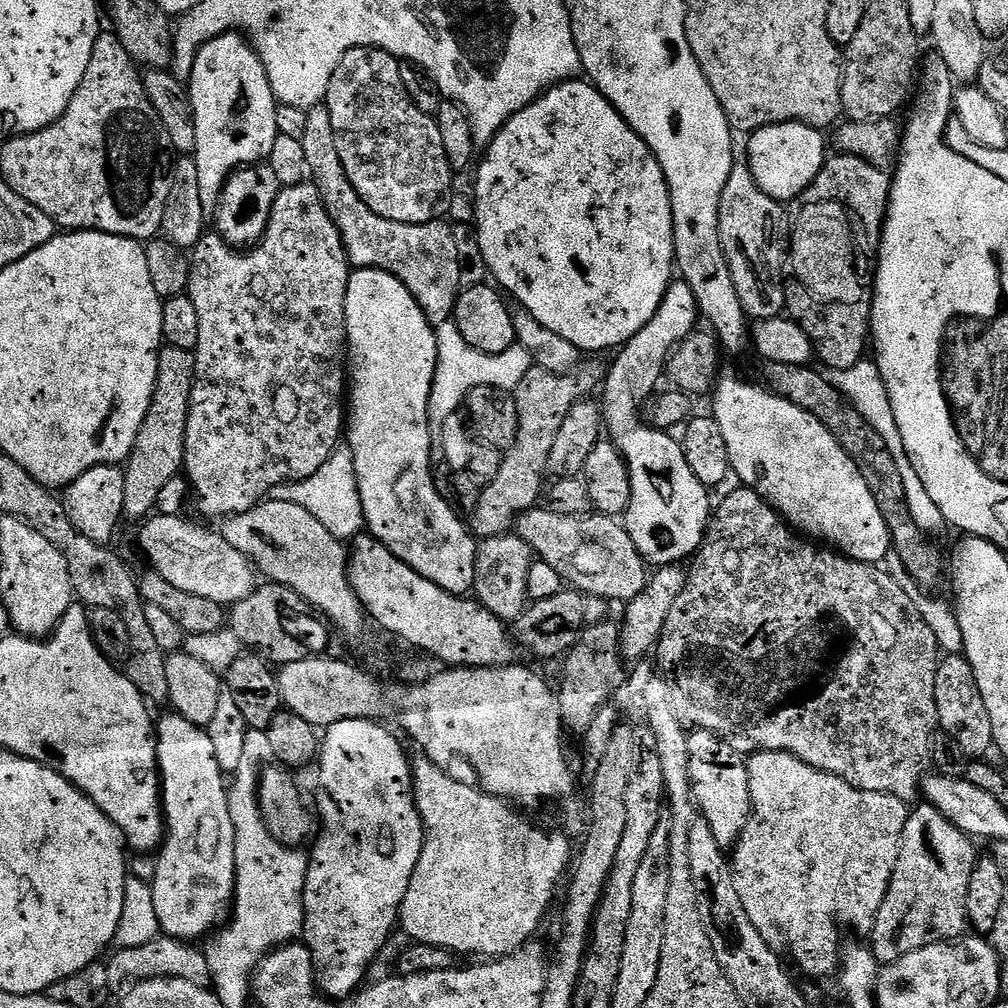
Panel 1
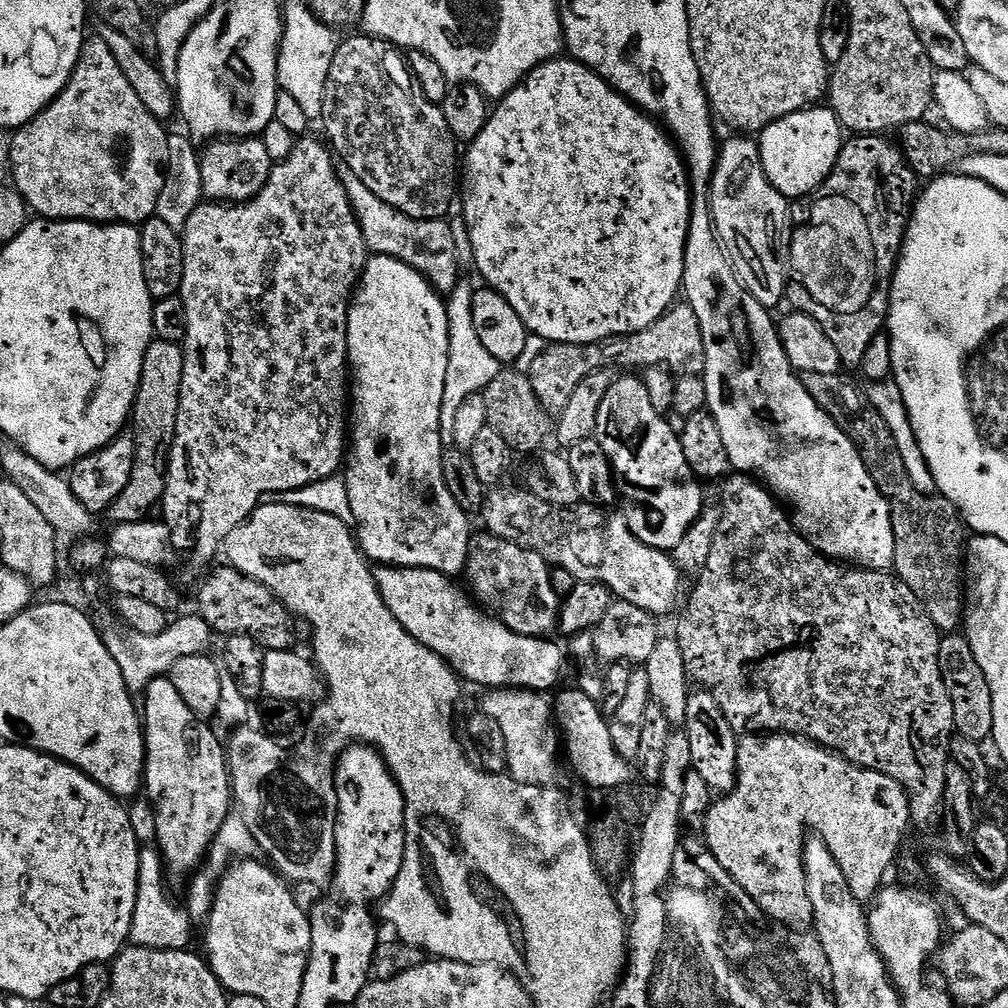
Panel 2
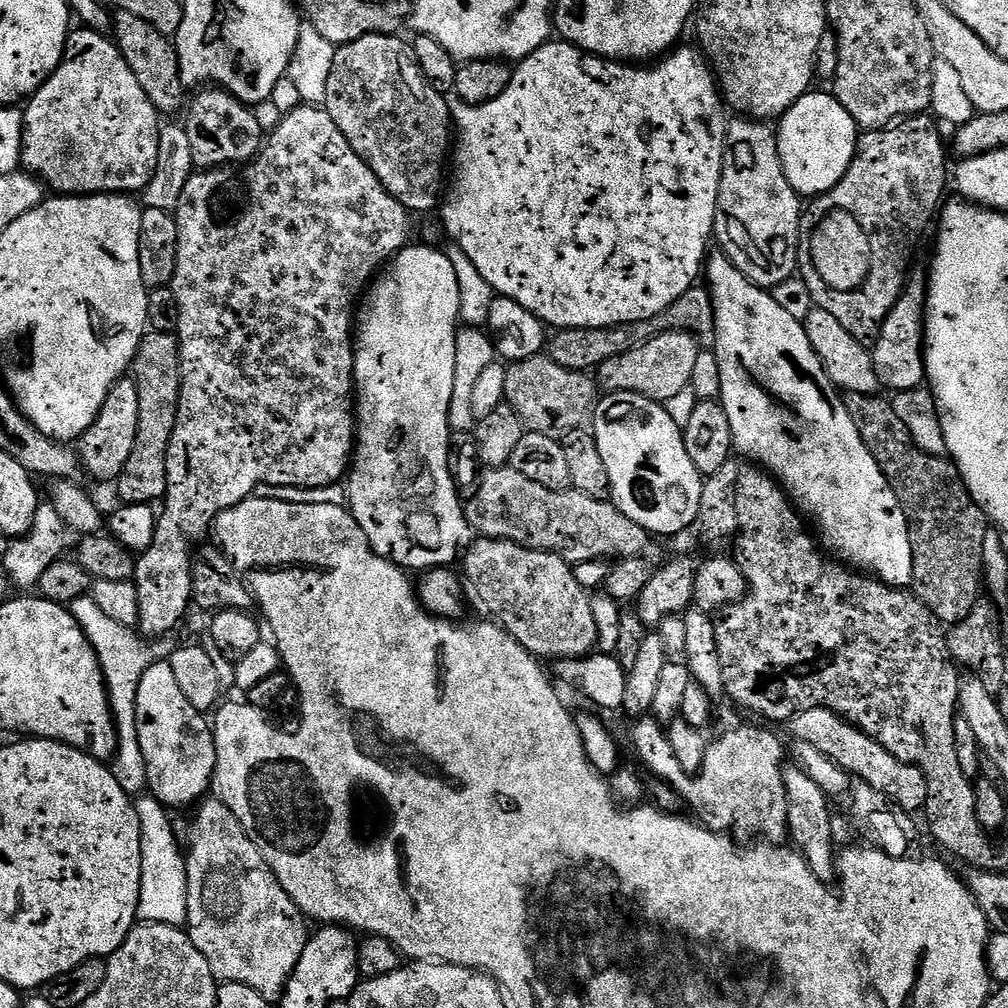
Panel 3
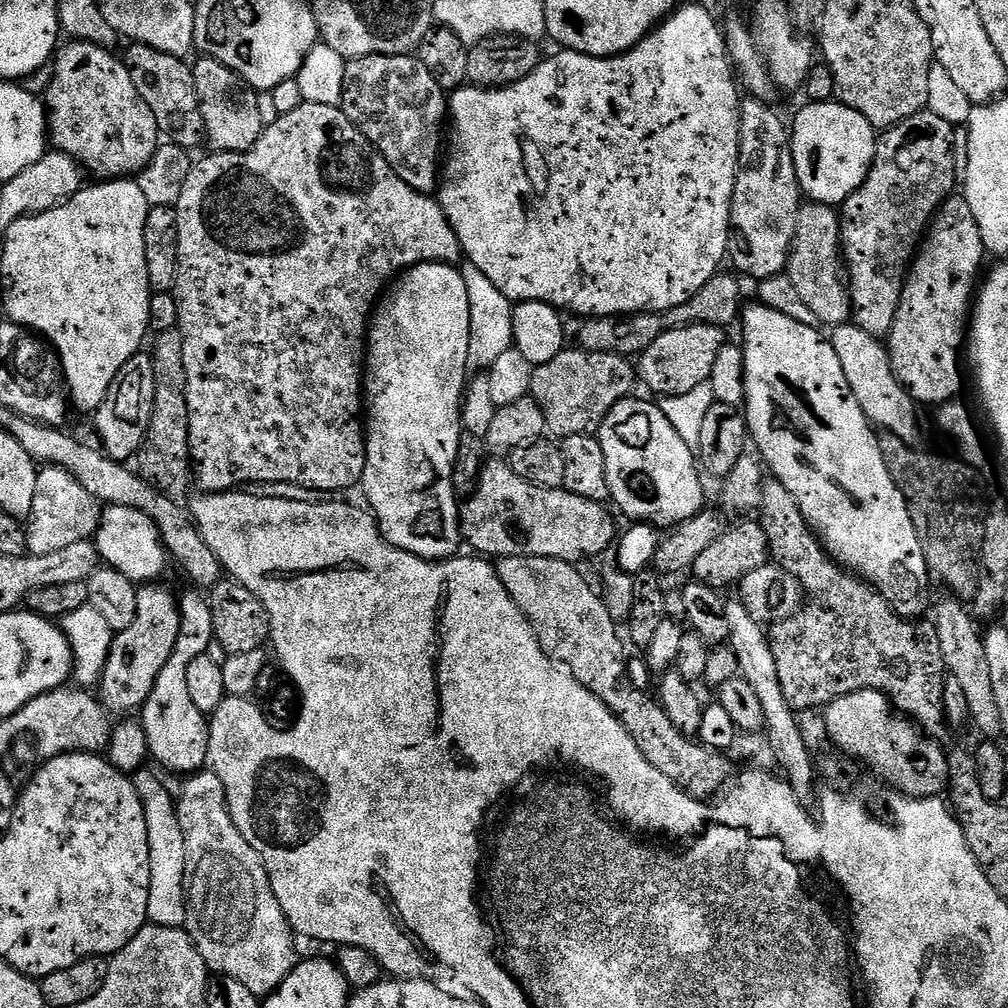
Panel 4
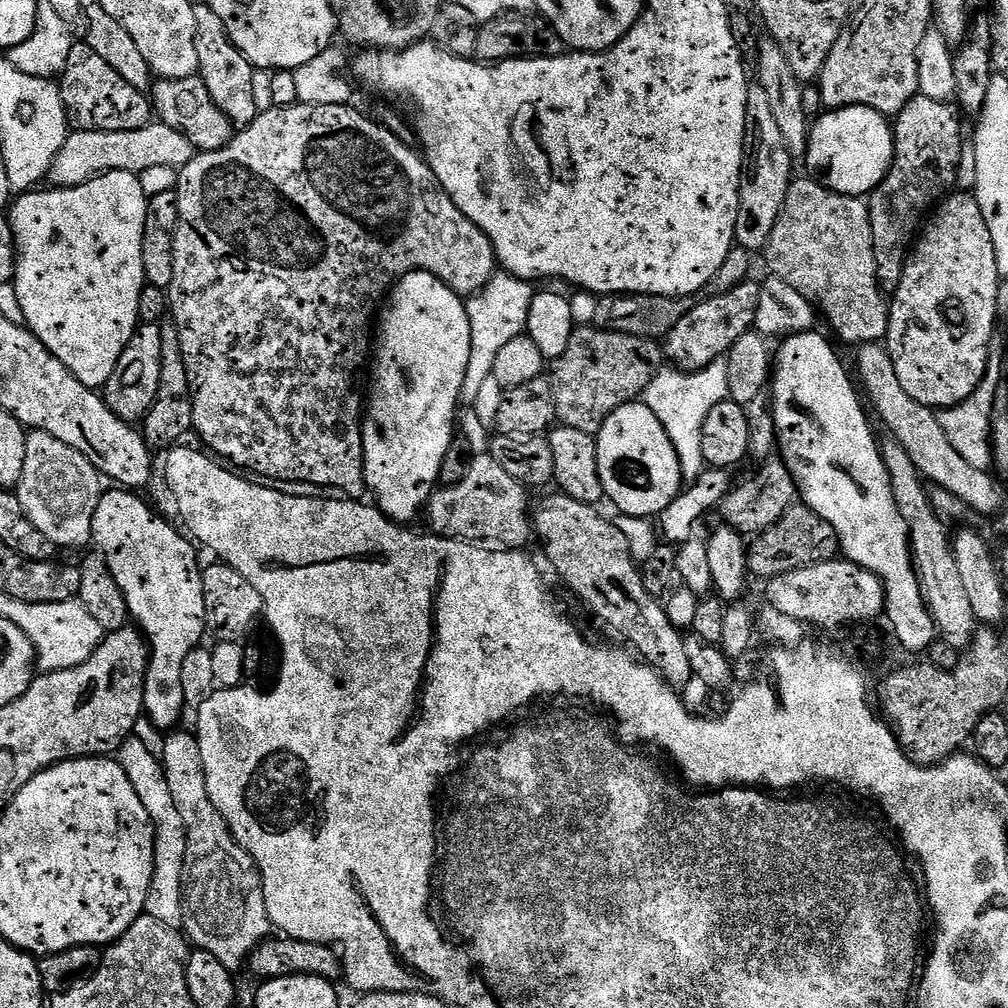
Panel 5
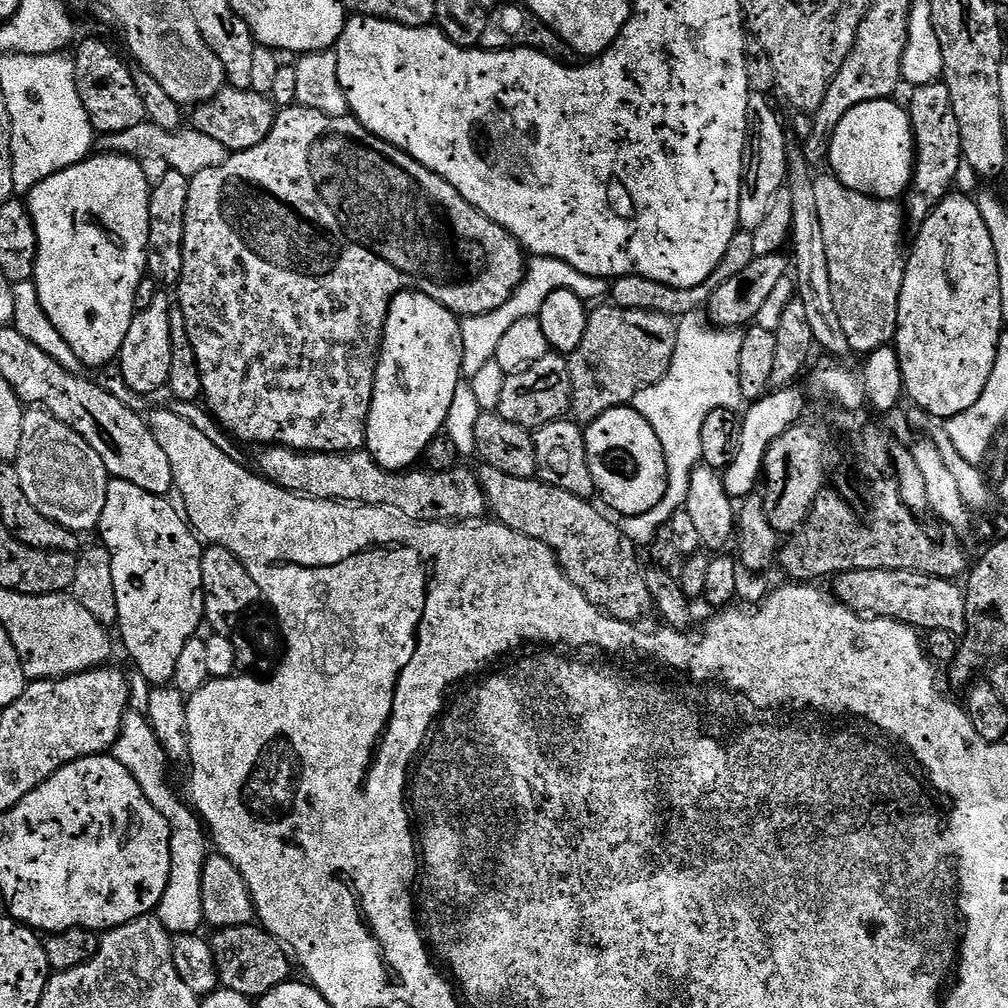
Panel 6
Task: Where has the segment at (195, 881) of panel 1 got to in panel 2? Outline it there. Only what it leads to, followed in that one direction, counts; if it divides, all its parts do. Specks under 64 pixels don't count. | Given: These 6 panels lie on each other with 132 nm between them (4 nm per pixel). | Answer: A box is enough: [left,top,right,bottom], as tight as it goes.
[142,678,234,877]

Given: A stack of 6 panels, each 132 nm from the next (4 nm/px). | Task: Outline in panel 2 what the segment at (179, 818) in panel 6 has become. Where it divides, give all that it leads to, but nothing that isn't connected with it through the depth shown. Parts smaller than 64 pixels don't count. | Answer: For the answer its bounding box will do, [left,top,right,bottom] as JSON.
[129,847,194,950]

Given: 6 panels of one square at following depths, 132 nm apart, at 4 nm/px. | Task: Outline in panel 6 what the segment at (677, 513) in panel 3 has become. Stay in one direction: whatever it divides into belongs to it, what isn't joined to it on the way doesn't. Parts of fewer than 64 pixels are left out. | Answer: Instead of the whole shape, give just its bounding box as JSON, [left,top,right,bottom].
[584,406,668,516]

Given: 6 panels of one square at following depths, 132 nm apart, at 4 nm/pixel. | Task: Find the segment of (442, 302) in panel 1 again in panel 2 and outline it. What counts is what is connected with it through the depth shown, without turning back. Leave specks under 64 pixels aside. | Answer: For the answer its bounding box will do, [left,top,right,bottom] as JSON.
[336,162,462,294]

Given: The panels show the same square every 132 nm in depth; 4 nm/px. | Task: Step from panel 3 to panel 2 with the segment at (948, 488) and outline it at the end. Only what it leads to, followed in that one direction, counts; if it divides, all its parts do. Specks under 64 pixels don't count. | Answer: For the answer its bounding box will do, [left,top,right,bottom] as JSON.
[802,373,966,634]

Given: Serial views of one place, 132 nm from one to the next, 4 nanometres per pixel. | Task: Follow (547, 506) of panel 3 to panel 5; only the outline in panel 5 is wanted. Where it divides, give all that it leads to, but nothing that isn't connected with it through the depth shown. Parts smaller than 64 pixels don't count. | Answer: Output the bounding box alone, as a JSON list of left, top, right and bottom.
[426,454,534,550]

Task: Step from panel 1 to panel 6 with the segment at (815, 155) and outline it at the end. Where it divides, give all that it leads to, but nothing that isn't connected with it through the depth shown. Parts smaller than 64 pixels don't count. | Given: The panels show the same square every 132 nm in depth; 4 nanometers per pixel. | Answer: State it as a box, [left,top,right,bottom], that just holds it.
[826,99,916,201]

